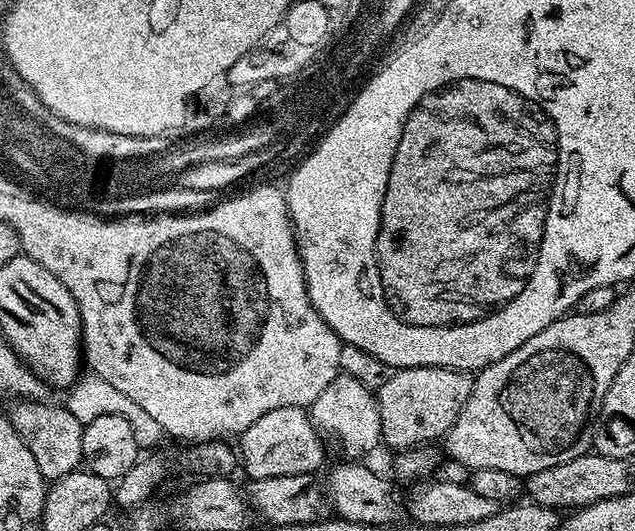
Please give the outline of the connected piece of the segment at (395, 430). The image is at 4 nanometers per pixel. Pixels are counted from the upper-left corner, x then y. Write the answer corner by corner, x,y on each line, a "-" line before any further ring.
418,366
417,368
405,368
395,370
383,383
377,386
379,399
379,411
381,412
381,439
385,447
392,446
392,451
410,450
413,446
434,443
434,438
442,439
451,431
451,425
457,420
457,416
465,408
469,400
469,392
475,383
474,377
468,371
454,370
453,368
441,368
440,366

